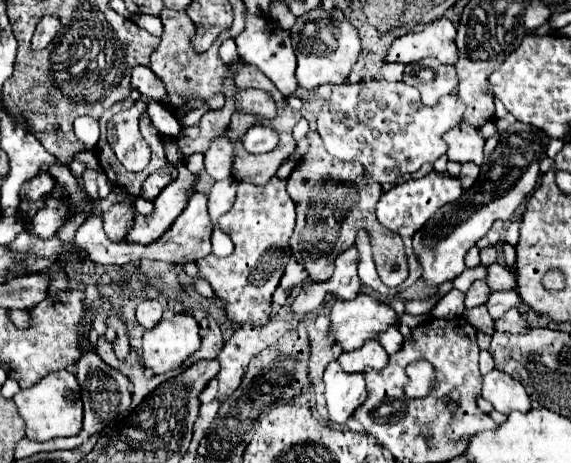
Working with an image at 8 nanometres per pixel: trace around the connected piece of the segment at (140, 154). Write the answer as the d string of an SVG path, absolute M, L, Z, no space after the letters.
M138 102L130 108L130 110L120 111L115 114L108 122L108 144L110 148L114 150L116 158L124 164L126 170L132 170L132 172L140 172L148 166L150 162L150 146L148 142L142 138L140 130L138 130L138 118L140 114L146 110L146 106L138 106Z

